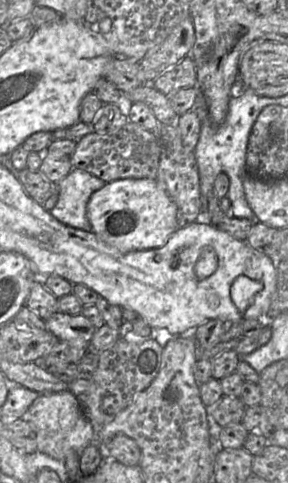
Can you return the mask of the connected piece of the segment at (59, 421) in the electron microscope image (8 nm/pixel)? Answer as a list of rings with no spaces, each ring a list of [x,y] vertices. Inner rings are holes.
[[[67,390],[40,394],[22,418],[28,420],[36,434],[37,452],[59,461],[63,461],[71,452],[80,454],[94,438],[94,429],[85,416],[79,401]]]

